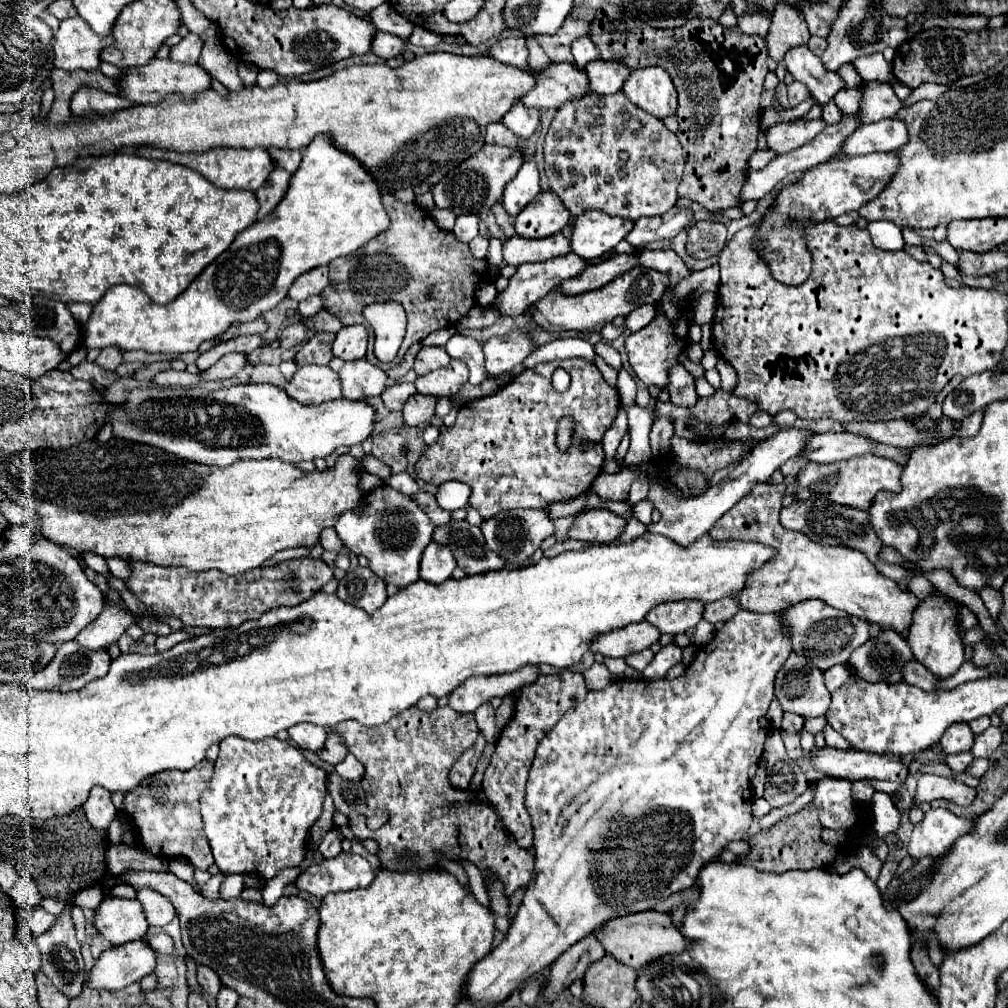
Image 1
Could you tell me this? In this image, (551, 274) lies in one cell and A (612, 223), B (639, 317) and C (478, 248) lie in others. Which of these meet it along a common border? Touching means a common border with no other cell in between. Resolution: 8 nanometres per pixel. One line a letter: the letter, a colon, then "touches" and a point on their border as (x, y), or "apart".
A: touches (578, 256)
B: apart
C: apart

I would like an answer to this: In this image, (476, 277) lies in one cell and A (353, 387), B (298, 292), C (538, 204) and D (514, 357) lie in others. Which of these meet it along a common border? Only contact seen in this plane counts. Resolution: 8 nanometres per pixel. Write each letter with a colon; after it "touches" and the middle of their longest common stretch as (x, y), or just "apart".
A: touches (375, 365)
B: touches (328, 282)
C: apart
D: apart

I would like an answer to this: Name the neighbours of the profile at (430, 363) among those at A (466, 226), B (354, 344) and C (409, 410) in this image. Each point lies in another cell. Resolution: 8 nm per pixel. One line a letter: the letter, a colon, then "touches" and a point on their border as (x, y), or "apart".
A: apart
B: apart
C: apart

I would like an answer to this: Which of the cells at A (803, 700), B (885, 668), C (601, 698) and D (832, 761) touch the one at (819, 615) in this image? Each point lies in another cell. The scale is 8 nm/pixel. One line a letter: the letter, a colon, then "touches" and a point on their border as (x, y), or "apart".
A: touches (808, 660)
B: touches (855, 649)
C: touches (785, 632)
D: apart

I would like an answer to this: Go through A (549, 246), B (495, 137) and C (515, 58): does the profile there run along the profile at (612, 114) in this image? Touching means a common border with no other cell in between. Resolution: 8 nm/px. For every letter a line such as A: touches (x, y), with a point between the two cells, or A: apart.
A: apart
B: apart
C: apart

